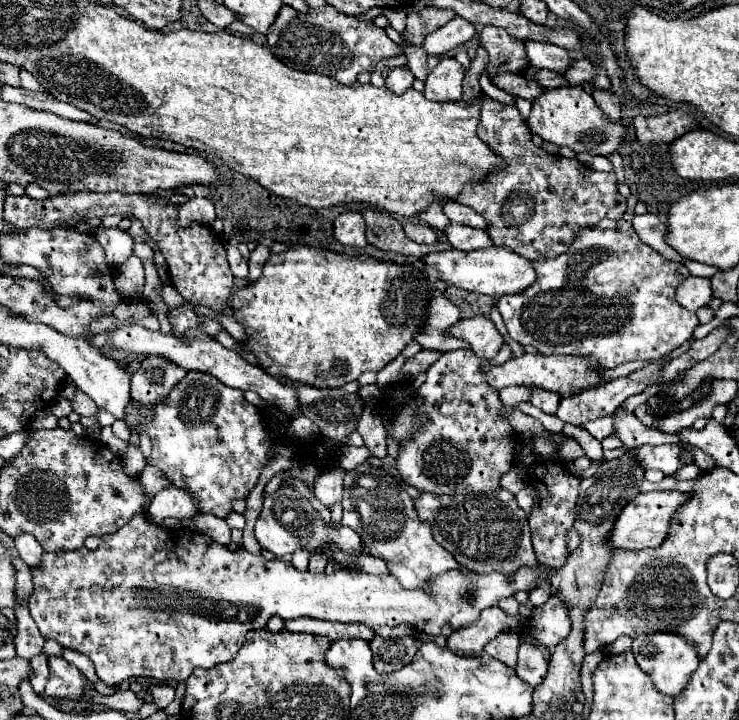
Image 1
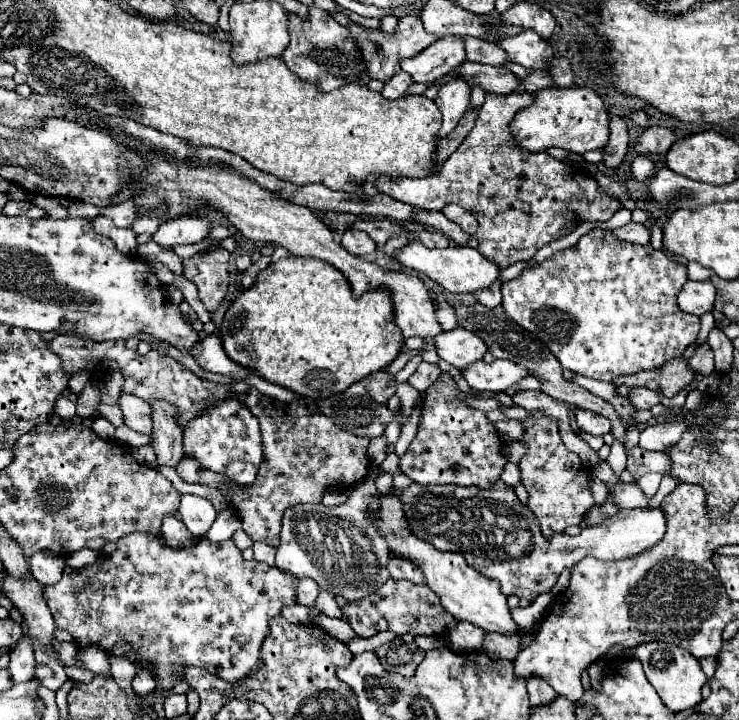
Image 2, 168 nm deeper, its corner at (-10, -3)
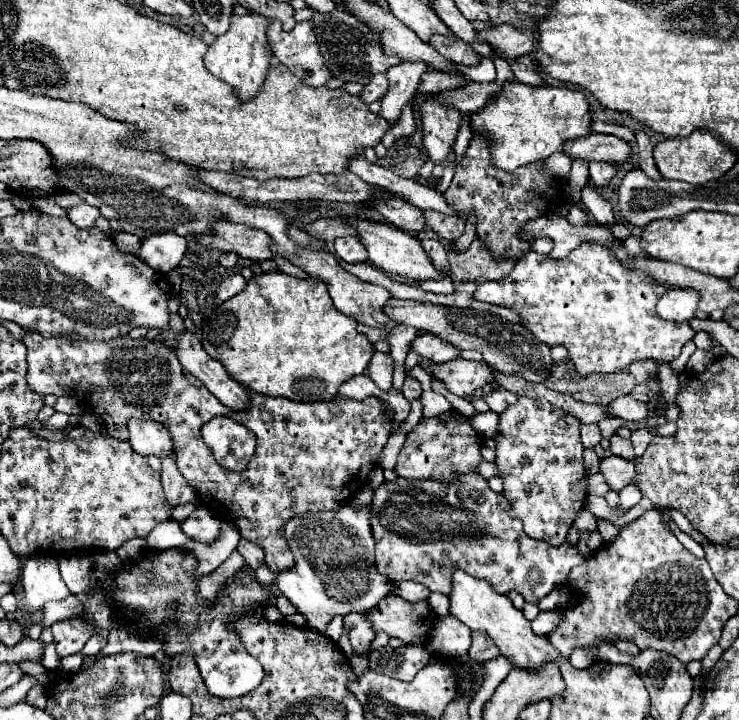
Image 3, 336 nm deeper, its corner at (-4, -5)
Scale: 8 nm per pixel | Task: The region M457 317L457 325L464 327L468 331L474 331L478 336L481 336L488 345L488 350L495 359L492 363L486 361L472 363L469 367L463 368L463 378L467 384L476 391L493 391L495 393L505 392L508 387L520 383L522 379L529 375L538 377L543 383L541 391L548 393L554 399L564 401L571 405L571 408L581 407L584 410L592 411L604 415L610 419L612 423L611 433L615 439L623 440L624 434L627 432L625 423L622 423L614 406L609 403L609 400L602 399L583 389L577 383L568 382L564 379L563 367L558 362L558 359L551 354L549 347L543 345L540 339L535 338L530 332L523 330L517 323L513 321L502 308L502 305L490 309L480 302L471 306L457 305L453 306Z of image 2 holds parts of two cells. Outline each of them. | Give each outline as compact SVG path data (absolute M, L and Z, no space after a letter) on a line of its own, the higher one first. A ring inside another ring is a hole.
M478 302L471 306L453 306L453 309L458 319L457 325L468 329L468 331L474 331L478 336L481 336L495 359L518 363L519 366L528 369L532 376L538 377L543 382L541 391L548 393L548 395L551 395L554 399L569 403L572 409L581 407L584 410L604 415L604 417L610 419L612 423L611 433L613 433L615 439L623 440L624 434L627 432L625 423L622 423L622 420L620 420L618 413L616 413L614 406L609 403L609 400L602 399L590 393L590 391L583 389L583 387L580 387L577 383L566 381L564 376L562 376L563 367L558 362L558 359L554 357L554 354L551 354L549 347L543 345L540 339L535 338L535 335L531 335L530 332L519 327L519 325L509 317L506 310L502 308L502 305L490 309Z
M496 359L492 363L486 361L472 363L463 368L463 378L476 391L505 392L508 387L520 383L531 375L528 369L508 360Z

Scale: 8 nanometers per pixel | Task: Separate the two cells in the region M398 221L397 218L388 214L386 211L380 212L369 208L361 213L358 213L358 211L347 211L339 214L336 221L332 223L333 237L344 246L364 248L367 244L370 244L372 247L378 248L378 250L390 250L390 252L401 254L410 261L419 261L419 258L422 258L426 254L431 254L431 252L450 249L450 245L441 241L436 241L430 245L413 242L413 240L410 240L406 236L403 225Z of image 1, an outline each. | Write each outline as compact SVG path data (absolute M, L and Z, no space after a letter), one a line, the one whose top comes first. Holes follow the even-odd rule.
M366 209L361 212L366 224L366 241L378 250L396 252L410 261L419 261L419 258L431 252L440 252L450 249L446 242L436 241L434 244L420 244L410 240L399 220L386 211L380 212Z
M347 211L339 214L333 225L333 237L343 244L352 248L364 248L366 241L366 224L361 213Z

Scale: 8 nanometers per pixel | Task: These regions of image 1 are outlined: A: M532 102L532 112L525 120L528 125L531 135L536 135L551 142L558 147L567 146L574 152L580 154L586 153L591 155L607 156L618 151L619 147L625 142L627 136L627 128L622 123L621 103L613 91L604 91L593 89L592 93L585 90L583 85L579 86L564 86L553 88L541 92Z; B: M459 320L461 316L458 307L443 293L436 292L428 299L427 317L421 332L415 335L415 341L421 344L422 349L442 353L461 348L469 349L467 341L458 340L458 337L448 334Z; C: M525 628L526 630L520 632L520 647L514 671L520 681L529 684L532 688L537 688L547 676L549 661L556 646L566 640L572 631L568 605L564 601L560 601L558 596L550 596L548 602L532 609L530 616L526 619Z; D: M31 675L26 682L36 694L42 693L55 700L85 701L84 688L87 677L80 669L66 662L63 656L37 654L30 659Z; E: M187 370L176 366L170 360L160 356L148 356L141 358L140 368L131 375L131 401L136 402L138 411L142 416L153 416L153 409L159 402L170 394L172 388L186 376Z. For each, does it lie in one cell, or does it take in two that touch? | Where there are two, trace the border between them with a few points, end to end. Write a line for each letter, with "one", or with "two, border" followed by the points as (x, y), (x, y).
A: two, border (591, 93), (593, 100), (608, 119), (612, 122), (621, 122)
B: one
C: two, border (526, 630), (530, 642), (544, 648), (544, 656), (548, 661)
D: two, border (47, 657), (49, 673), (43, 692)
E: one

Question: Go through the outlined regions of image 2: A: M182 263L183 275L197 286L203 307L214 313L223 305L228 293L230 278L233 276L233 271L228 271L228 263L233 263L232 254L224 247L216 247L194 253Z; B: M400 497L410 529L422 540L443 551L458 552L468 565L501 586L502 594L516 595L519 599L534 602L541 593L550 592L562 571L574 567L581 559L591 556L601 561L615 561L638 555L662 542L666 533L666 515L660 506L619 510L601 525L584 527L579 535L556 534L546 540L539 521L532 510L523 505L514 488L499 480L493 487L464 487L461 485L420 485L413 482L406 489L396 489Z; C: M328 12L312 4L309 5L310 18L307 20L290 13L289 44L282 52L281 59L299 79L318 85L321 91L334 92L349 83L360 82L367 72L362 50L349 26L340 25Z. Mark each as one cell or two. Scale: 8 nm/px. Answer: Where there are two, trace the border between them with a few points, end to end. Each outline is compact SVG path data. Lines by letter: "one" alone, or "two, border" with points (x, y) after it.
A: one
B: one
C: one

